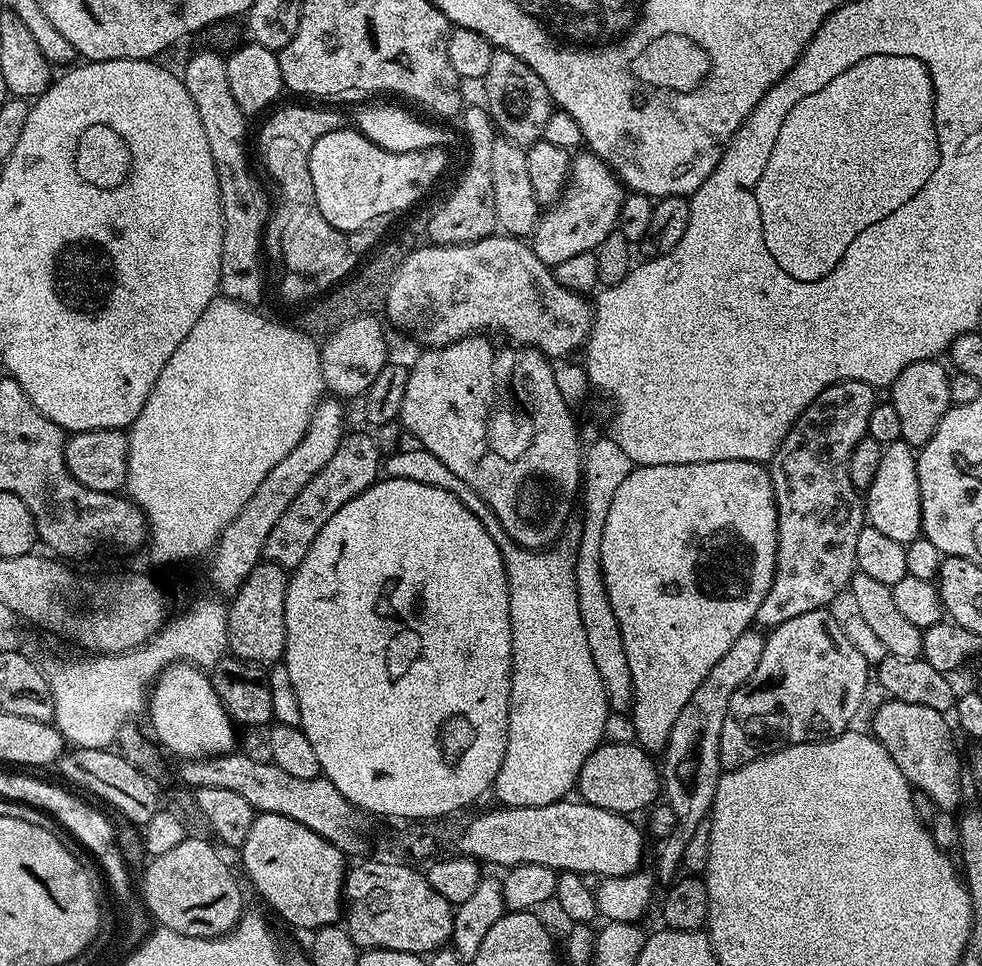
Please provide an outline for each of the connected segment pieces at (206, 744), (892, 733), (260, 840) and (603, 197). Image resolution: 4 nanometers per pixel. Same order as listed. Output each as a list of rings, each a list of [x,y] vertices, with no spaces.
[[[183,662],[160,673],[151,693],[146,716],[152,719],[151,735],[161,740],[180,758],[203,758],[233,751],[234,721],[222,706],[205,669]]]
[[[889,699],[875,712],[871,733],[886,748],[894,764],[913,788],[929,794],[937,809],[954,809],[960,802],[962,786],[962,762],[956,748],[954,734],[945,713],[930,706],[915,705]]]
[[[259,813],[250,826],[250,834],[246,834],[246,842],[239,845],[240,860],[244,863],[244,872],[256,892],[285,920],[296,928],[315,930],[327,924],[337,923],[342,916],[344,898],[344,881],[346,879],[345,853],[338,850],[326,838],[314,834],[302,822],[294,822],[294,818],[286,818],[282,814]]]
[[[580,150],[572,156],[572,170],[560,199],[539,217],[530,235],[530,246],[538,258],[549,266],[566,262],[574,254],[595,252],[596,248],[616,228],[620,213],[622,185],[615,172],[593,152]]]

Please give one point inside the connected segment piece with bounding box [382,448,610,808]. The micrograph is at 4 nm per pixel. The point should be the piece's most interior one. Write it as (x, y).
(558, 709)

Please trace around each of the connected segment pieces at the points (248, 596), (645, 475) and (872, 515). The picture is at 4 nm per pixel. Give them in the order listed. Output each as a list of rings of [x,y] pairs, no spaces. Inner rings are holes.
[[[261,562],[231,597],[228,609],[228,652],[247,664],[271,666],[283,657],[286,646],[286,590],[289,573],[276,564]]]
[[[727,460],[726,462],[702,462],[701,464],[670,464],[667,462],[644,462],[633,467],[630,478],[625,478],[622,486],[614,494],[614,502],[610,502],[610,515],[606,518],[606,530],[602,530],[602,578],[606,582],[606,594],[610,598],[610,606],[614,606],[614,618],[618,618],[618,626],[622,630],[622,646],[626,646],[626,662],[630,662],[630,678],[632,679],[632,728],[636,731],[635,743],[639,744],[649,754],[663,753],[668,744],[668,732],[674,726],[682,706],[690,702],[690,694],[698,690],[698,685],[706,674],[710,674],[711,668],[722,659],[722,654],[730,650],[731,644],[738,638],[738,634],[749,631],[753,627],[758,606],[762,606],[762,598],[766,598],[766,590],[770,590],[770,582],[776,577],[776,555],[778,554],[778,510],[774,502],[774,486],[772,485],[772,473],[764,464],[755,464],[745,460]]]
[[[905,440],[887,445],[882,454],[882,463],[874,482],[866,489],[864,515],[867,523],[882,534],[894,538],[894,542],[907,546],[922,536],[922,494],[918,490],[917,453]]]

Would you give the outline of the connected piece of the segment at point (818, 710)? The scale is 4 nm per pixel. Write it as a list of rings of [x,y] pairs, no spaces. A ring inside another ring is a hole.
[[[819,608],[810,614],[798,614],[798,618],[790,618],[790,622],[782,622],[782,626],[771,629],[767,633],[762,650],[762,659],[758,661],[758,670],[746,678],[742,686],[730,698],[730,710],[726,714],[726,726],[722,726],[722,738],[720,739],[720,762],[725,769],[741,768],[750,762],[754,762],[758,757],[766,755],[767,752],[774,752],[777,748],[786,748],[790,744],[817,744],[819,740],[832,740],[835,736],[849,731],[853,727],[852,719],[856,716],[856,711],[864,704],[864,695],[868,692],[868,680],[870,684],[870,664],[864,657],[864,652],[848,637],[848,632],[836,621],[836,616],[832,610]]]

